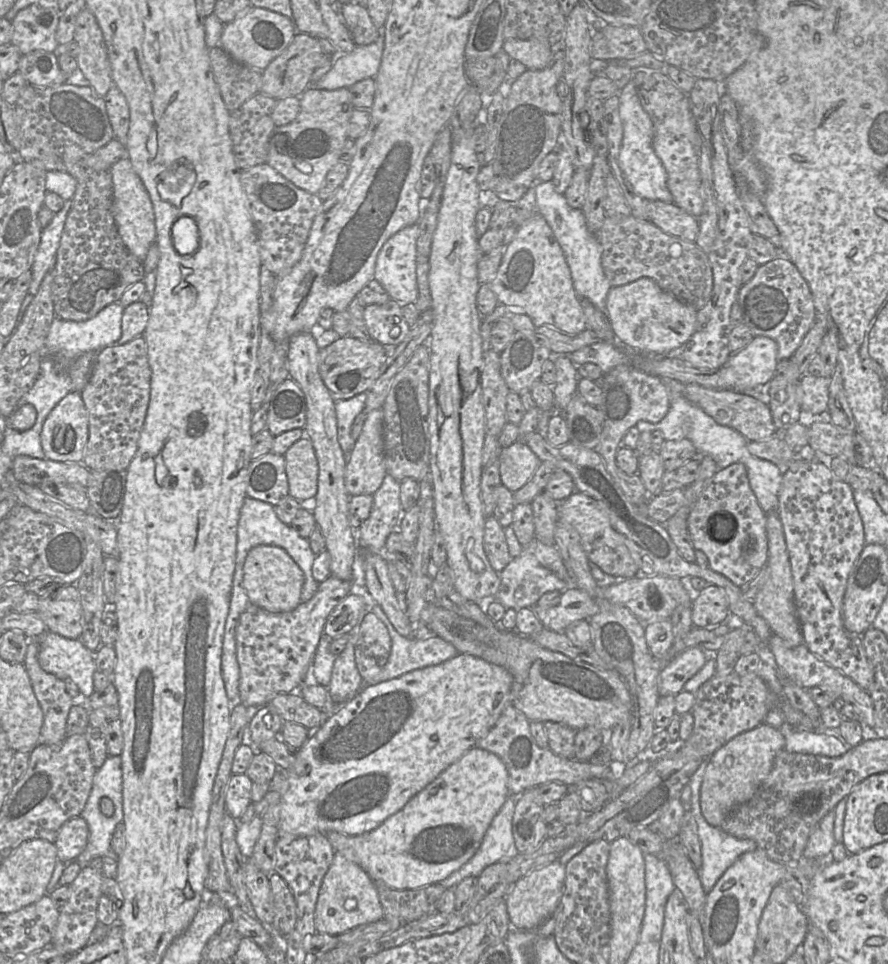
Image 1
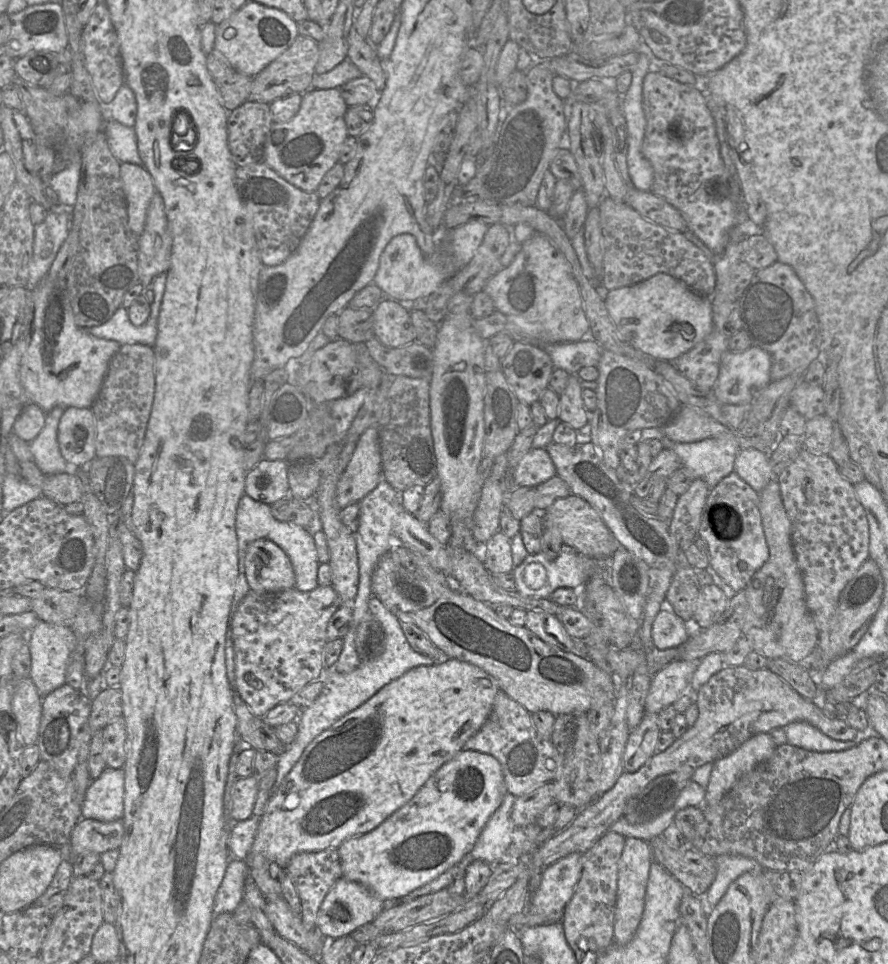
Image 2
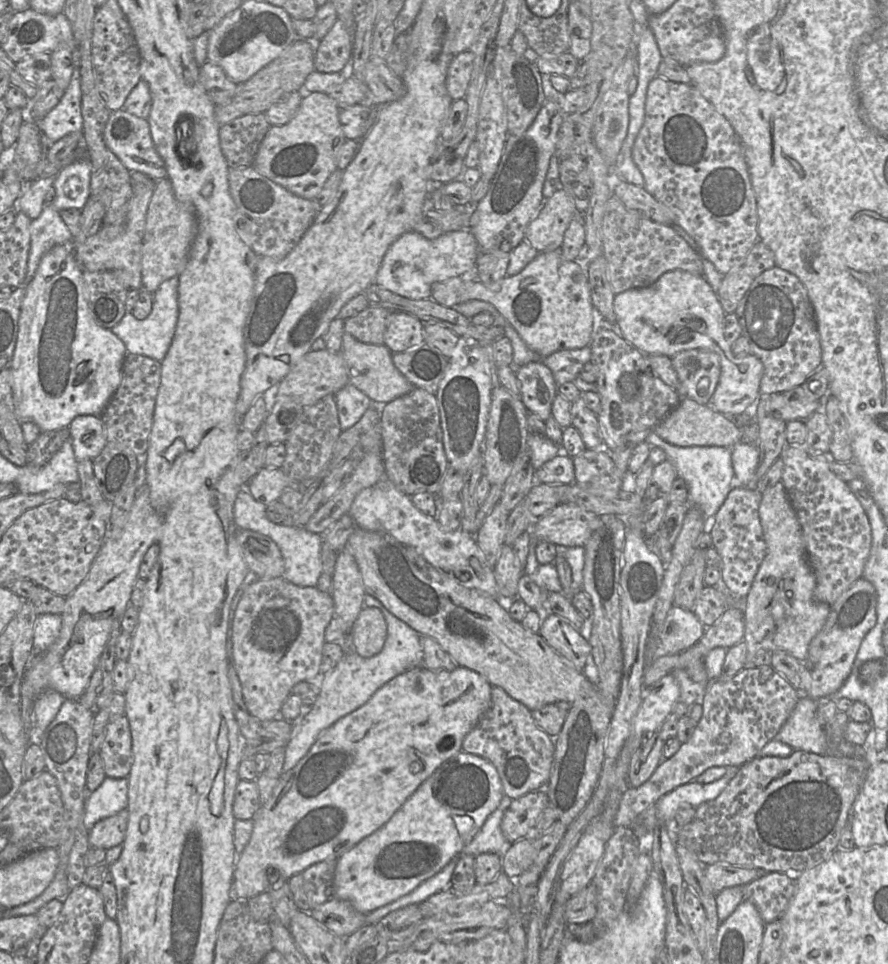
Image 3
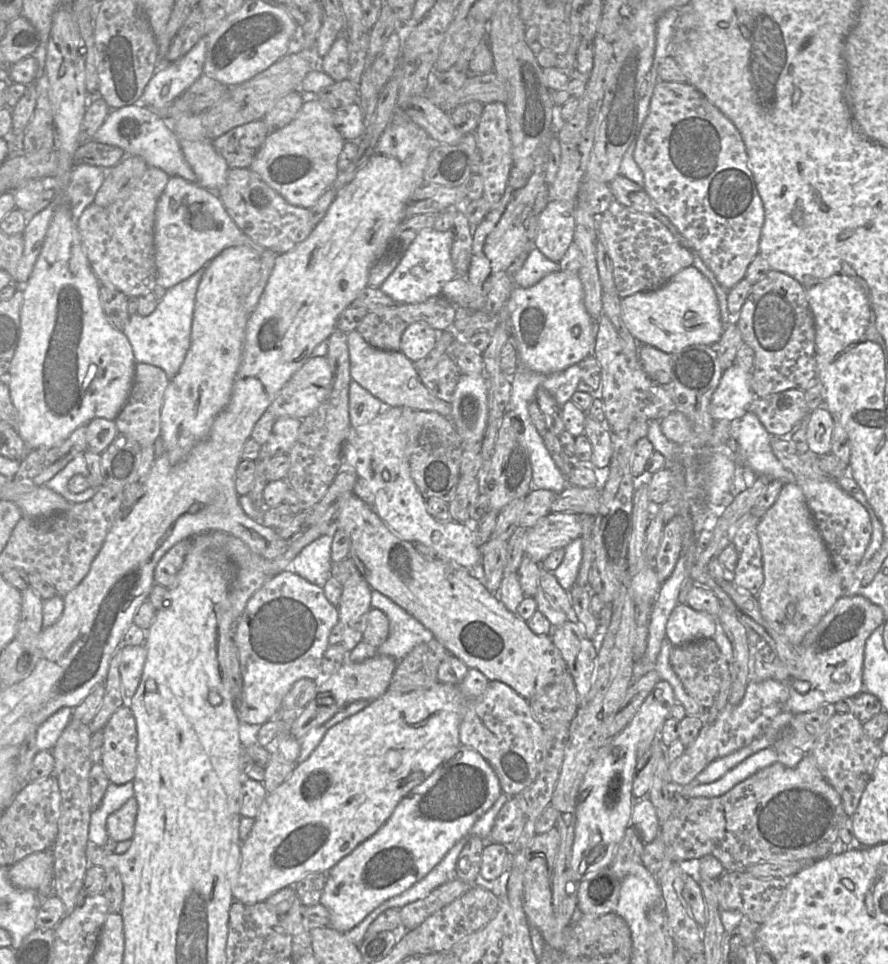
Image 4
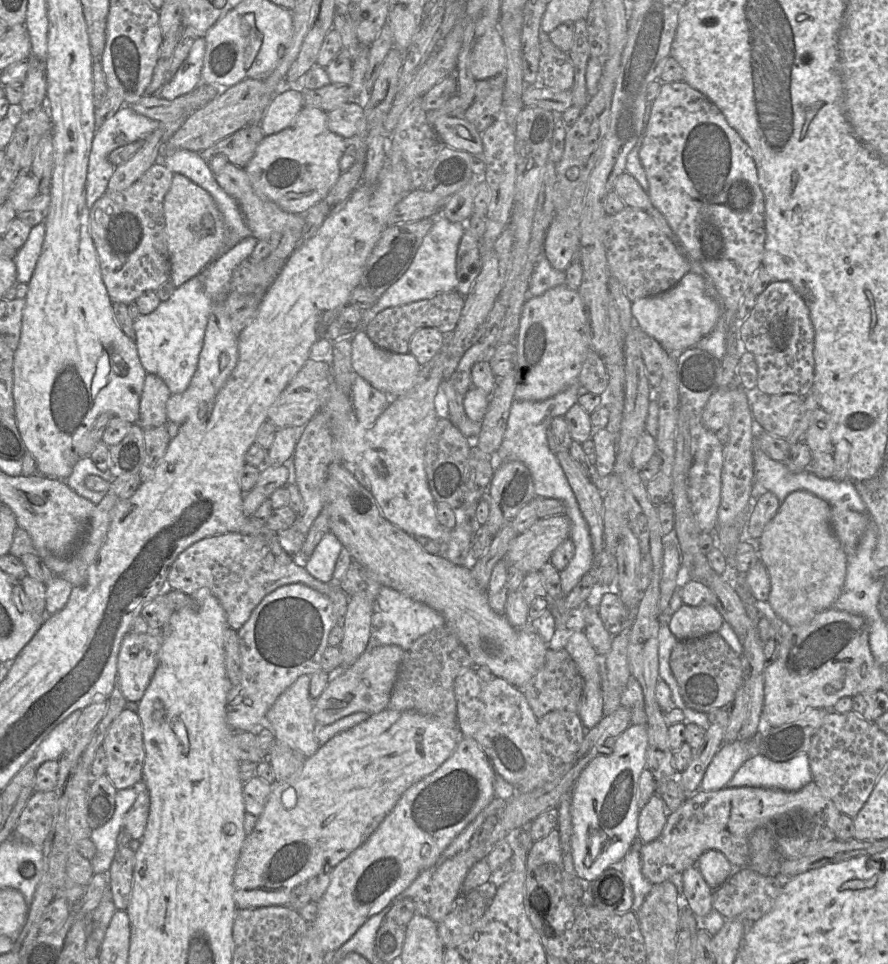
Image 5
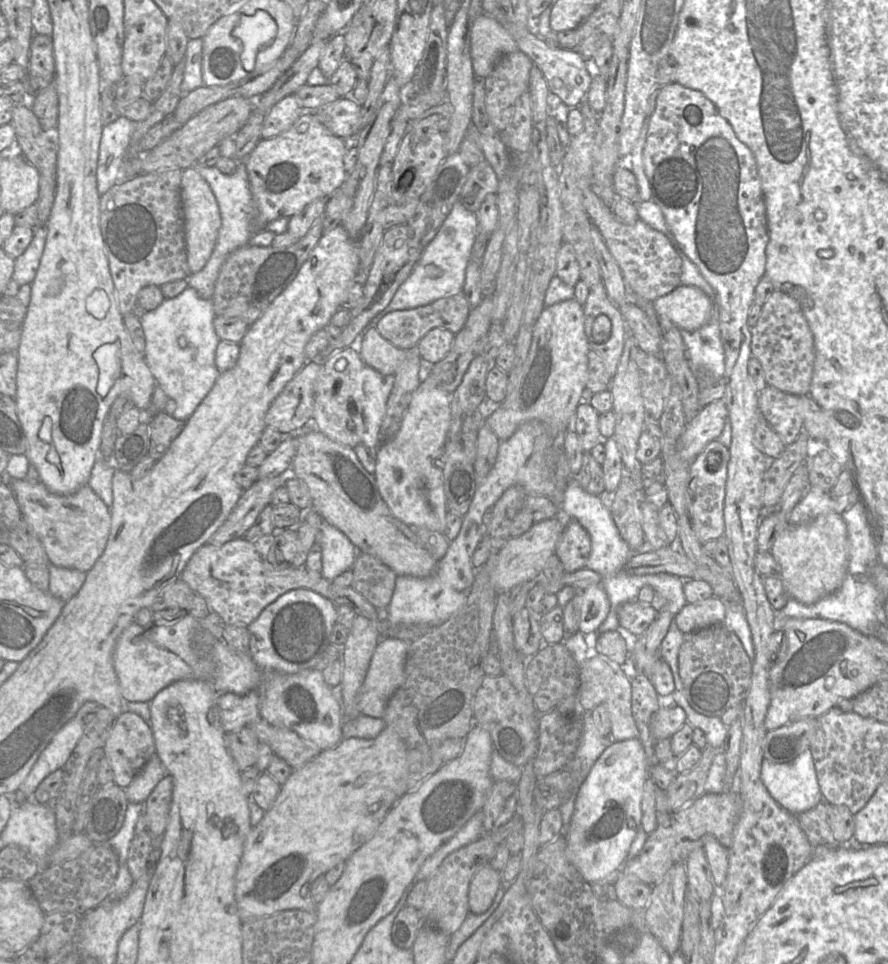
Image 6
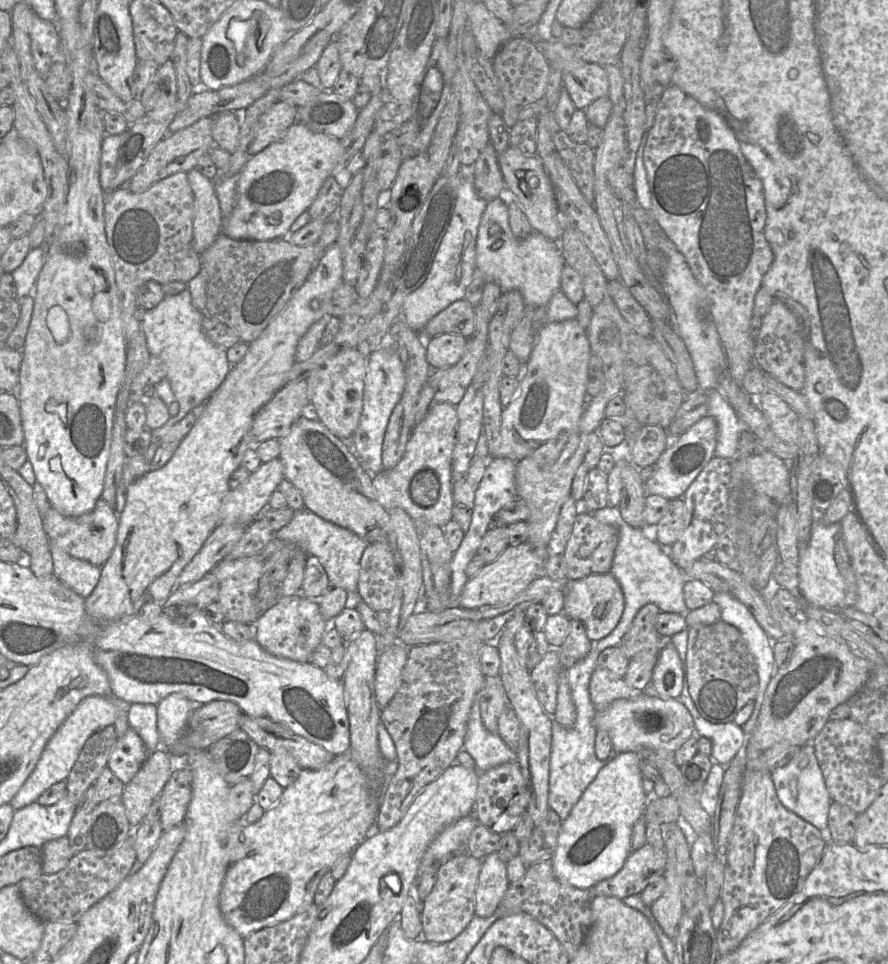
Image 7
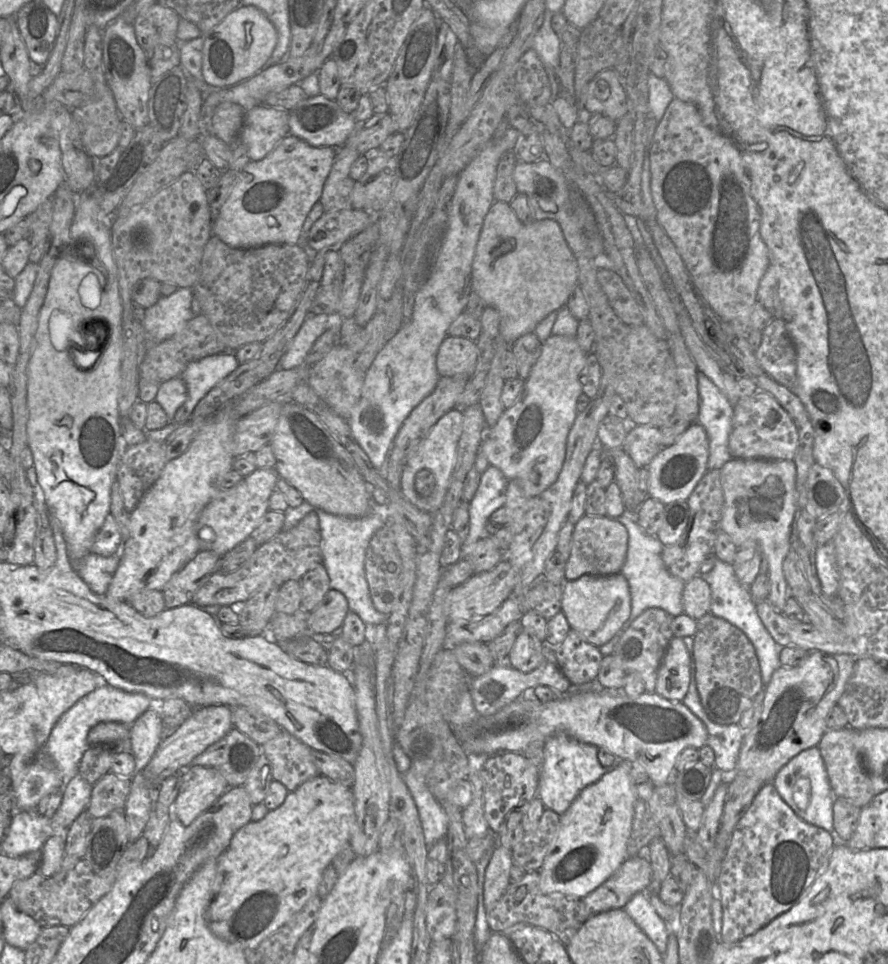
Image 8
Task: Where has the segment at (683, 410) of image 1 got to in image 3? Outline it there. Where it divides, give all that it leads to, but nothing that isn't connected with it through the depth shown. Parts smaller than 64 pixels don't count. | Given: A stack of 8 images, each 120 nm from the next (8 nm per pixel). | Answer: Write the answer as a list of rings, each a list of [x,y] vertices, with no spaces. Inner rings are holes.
[[[652,430],[646,441],[650,446],[658,446],[664,450],[667,459],[676,469],[677,477],[682,478],[687,484],[688,503],[697,506],[705,520],[712,519],[733,488],[735,474],[732,467],[731,449],[719,446],[676,446],[666,442]]]

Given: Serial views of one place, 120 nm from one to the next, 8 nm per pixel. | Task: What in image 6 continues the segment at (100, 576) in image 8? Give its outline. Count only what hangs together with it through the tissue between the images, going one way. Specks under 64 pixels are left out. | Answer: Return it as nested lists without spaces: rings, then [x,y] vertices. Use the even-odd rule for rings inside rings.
[[[53,564],[48,568],[50,574],[48,592],[63,603],[71,600],[86,580],[86,573],[76,569],[62,568]]]

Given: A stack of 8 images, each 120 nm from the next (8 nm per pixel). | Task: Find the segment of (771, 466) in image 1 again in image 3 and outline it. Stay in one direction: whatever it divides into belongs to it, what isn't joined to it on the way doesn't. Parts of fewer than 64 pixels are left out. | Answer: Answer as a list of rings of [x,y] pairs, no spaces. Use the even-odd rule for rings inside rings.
[[[738,442],[730,449],[732,467],[737,482],[743,487],[756,489],[756,470],[760,459],[758,445]]]

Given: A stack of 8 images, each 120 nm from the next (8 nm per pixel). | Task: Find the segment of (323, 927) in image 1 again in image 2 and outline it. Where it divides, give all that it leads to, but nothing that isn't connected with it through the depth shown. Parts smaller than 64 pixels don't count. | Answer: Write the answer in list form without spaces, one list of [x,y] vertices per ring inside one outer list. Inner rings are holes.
[[[339,878],[322,901],[316,919],[316,929],[327,939],[350,935],[357,928],[371,923],[385,908],[385,903],[358,882]]]

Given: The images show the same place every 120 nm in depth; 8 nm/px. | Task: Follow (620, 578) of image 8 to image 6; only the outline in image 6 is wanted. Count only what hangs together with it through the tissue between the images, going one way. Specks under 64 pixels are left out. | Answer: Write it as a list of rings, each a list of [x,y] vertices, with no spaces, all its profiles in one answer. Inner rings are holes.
[[[592,585],[579,591],[578,606],[580,609],[579,632],[584,635],[595,633],[607,618],[611,604],[602,585]]]

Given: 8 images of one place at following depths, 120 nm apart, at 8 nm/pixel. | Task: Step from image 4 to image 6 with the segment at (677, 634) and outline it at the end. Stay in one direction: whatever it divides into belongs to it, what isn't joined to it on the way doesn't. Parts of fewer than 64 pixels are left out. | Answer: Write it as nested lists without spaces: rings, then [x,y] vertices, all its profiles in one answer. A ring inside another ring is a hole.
[[[718,597],[693,604],[686,604],[674,617],[680,631],[686,635],[715,625],[722,625],[726,616],[726,605]]]

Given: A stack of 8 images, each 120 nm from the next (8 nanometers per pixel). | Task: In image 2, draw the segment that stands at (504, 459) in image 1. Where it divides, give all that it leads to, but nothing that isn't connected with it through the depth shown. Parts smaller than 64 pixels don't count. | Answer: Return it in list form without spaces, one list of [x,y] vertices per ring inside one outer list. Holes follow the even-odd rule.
[[[532,448],[511,470],[513,487],[537,487],[557,475],[545,448]]]

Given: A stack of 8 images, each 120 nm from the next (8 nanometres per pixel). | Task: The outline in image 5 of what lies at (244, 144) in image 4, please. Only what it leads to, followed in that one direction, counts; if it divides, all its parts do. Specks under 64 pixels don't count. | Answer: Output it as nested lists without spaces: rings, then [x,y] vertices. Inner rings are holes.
[[[249,124],[199,154],[206,162],[223,154],[229,163],[244,169],[264,137],[260,124]]]

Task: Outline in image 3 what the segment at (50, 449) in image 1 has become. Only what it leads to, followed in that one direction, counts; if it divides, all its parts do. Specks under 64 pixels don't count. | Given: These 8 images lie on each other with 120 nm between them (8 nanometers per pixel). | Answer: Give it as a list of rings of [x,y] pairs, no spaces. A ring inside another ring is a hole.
[[[79,415],[72,420],[68,429],[77,462],[93,460],[108,444],[100,416]]]

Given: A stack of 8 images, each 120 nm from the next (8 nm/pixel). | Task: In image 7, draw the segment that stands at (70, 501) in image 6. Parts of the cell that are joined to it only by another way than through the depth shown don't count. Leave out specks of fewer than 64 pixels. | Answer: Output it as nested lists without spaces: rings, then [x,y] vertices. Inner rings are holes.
[[[102,497],[92,511],[78,517],[65,516],[53,507],[42,515],[49,546],[56,545],[68,555],[96,566],[102,566],[111,555],[116,543],[119,514]]]

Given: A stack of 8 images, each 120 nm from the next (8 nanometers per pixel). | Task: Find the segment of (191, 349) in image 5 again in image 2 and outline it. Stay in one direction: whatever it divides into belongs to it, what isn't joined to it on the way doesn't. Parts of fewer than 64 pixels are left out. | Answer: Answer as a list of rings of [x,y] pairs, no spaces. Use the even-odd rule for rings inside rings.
[[[160,274],[152,280],[150,288],[154,300],[150,305],[150,315],[143,325],[134,326],[129,320],[127,309],[119,307],[104,324],[84,329],[97,338],[117,341],[121,345],[144,344],[153,348],[158,333],[158,317],[165,285],[166,274]]]

